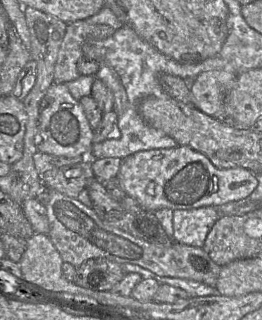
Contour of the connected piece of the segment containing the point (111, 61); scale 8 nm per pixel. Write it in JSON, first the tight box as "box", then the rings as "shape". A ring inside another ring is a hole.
{"box":[65,25,235,159],"shape":[[[123,25],[118,30],[116,30],[109,37],[102,40],[91,40],[83,45],[83,57],[92,59],[96,61],[99,65],[99,70],[96,75],[80,75],[79,78],[65,83],[72,97],[76,100],[80,100],[84,96],[91,95],[92,84],[95,78],[100,79],[112,92],[114,98],[113,110],[117,114],[117,127],[120,130],[119,138],[107,138],[102,142],[94,144],[91,148],[89,158],[100,159],[100,158],[120,158],[124,159],[138,151],[151,150],[151,149],[168,149],[178,146],[177,142],[165,134],[164,132],[155,129],[148,125],[140,116],[138,112],[138,105],[140,101],[147,96],[155,97],[168,97],[159,82],[159,77],[162,74],[171,74],[178,76],[185,81],[190,83],[197,75],[205,71],[220,70],[220,69],[233,69],[235,66],[235,59],[231,58],[228,62],[227,59],[221,57],[211,57],[203,61],[184,64],[180,63],[174,59],[171,59],[161,52],[159,52],[155,47],[146,42],[144,39],[139,37],[136,32],[129,26]]]}

